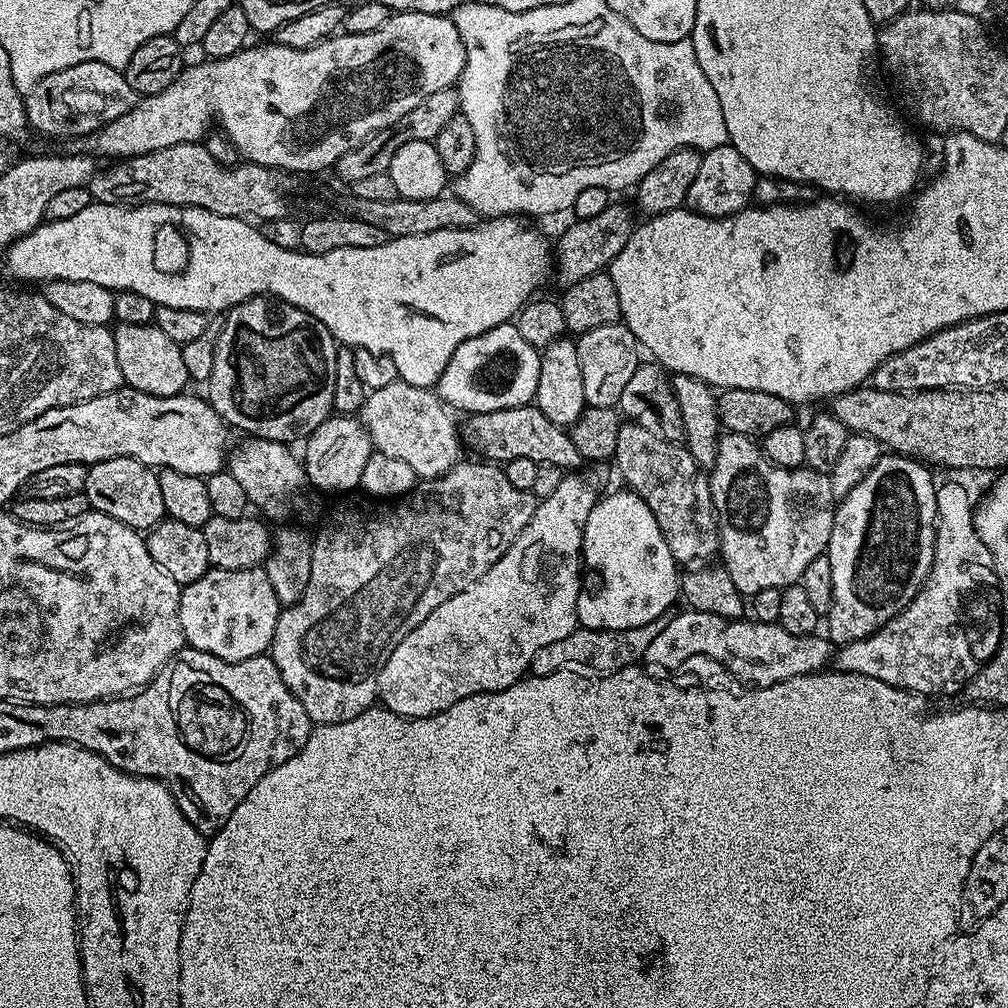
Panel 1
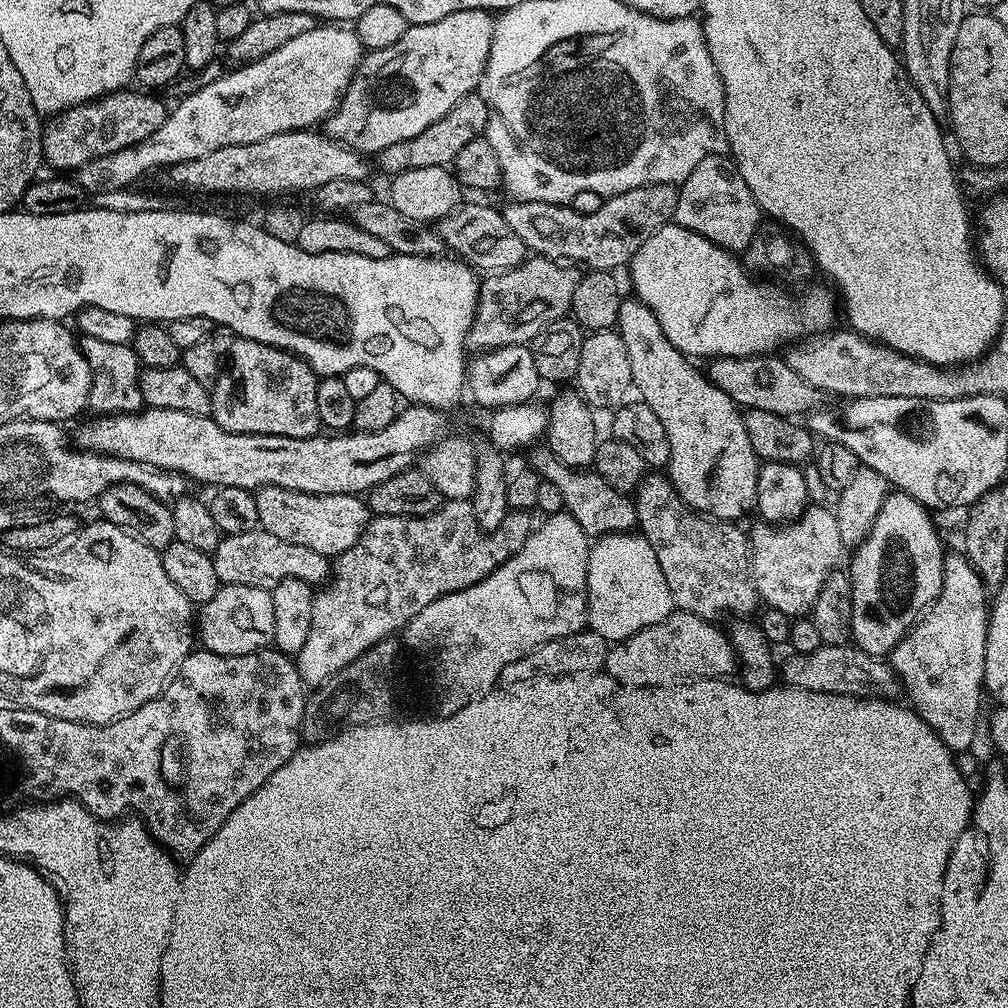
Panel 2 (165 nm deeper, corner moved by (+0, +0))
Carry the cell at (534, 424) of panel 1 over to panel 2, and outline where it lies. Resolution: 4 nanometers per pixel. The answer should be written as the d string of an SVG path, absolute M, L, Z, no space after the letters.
M546 446L533 447L531 452L532 471L537 472L541 480L549 480L554 482L554 486L558 486L564 511L572 515L574 522L582 526L587 536L599 538L612 532L631 532L637 527L636 506L631 495L614 490L614 486L610 486L610 482L603 480L594 470L571 468L558 462L558 458L554 458L554 454Z

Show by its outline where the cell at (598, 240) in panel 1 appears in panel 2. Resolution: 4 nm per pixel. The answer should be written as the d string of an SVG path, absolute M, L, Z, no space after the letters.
M535 254L509 272L489 275L480 285L476 312L468 328L467 347L479 354L502 346L528 344L547 324L569 315L574 286L578 286L581 275L579 267Z

